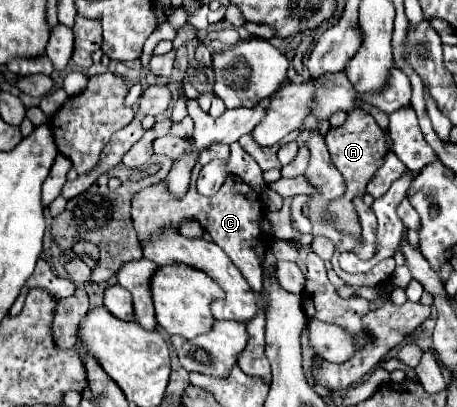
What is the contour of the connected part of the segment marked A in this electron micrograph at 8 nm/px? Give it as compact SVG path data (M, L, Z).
M352 109L352 113L348 113L344 125L330 127L330 131L326 133L326 145L330 151L332 163L338 167L338 171L346 179L346 195L350 199L364 197L368 181L374 177L376 169L380 169L380 161L384 161L384 157L388 153L386 133L378 127L378 123L372 117L372 135L370 135L370 123L366 123L366 113L362 109Z

